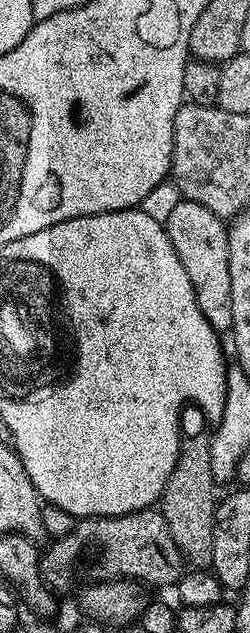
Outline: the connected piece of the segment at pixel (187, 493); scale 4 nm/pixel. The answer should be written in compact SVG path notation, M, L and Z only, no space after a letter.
M186 404L181 407L181 436L184 441L181 444L179 460L171 472L171 476L165 485L165 491L161 493L159 499L159 509L161 515L167 520L167 528L175 540L175 544L181 550L182 559L194 570L209 570L213 565L211 560L211 540L213 539L213 529L215 528L215 512L219 501L219 483L211 476L211 452L208 441L204 439L207 434L207 423L205 414L196 404Z

